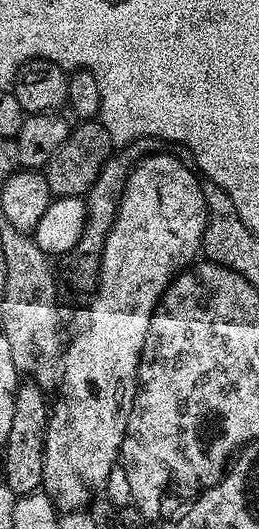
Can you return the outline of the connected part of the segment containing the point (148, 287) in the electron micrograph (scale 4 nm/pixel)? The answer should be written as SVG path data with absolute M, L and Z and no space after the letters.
M149 153L147 156L141 158L133 166L132 173L128 176L128 183L124 185L124 193L116 211L116 219L104 241L104 251L102 252L102 260L100 261L100 280L96 283L94 293L89 297L93 298L89 300L88 306L82 307L76 314L76 335L69 342L67 339L66 345L62 350L62 369L58 383L58 395L60 394L60 399L57 402L53 401L50 406L48 431L45 434L44 467L42 468L42 476L44 477L43 493L48 495L48 499L51 500L52 505L60 512L83 511L93 501L94 494L92 494L92 490L97 490L97 492L103 491L108 473L111 472L113 466L117 465L120 456L120 445L128 427L130 408L136 395L136 379L140 368L140 352L144 348L146 332L150 328L152 314L156 311L156 306L160 303L160 298L164 294L166 287L168 287L170 279L177 272L197 261L204 244L204 230L208 226L208 205L204 199L204 187L201 179L198 177L197 171L189 163L188 167L186 163L179 162L172 154L151 154Z

